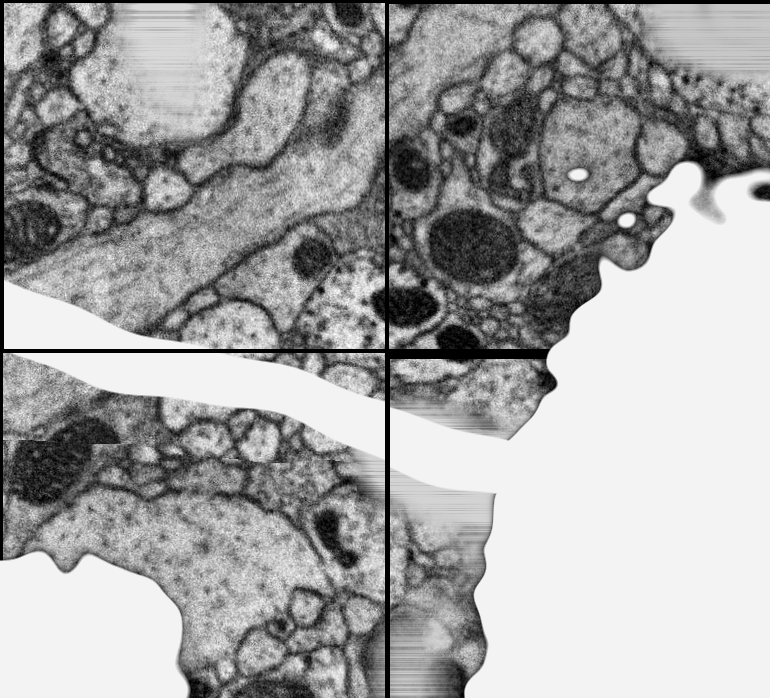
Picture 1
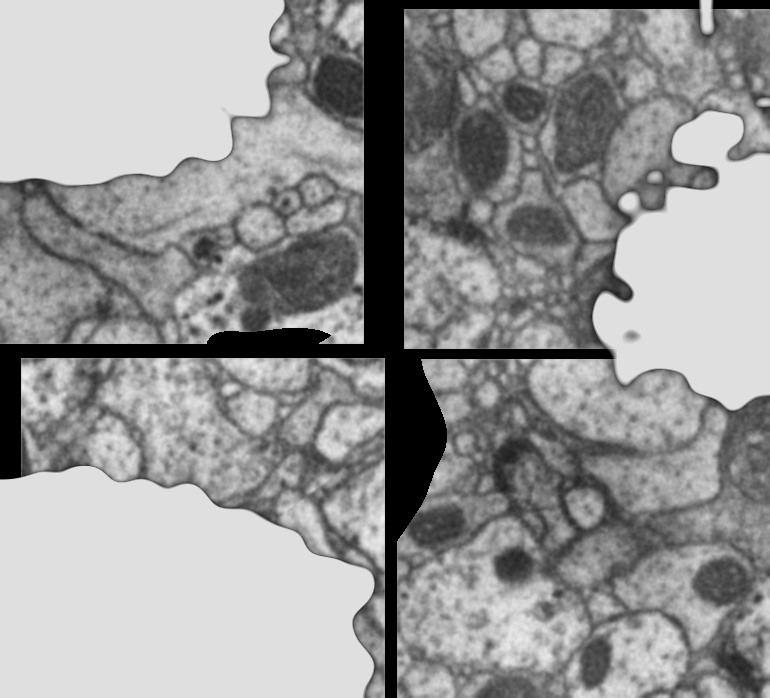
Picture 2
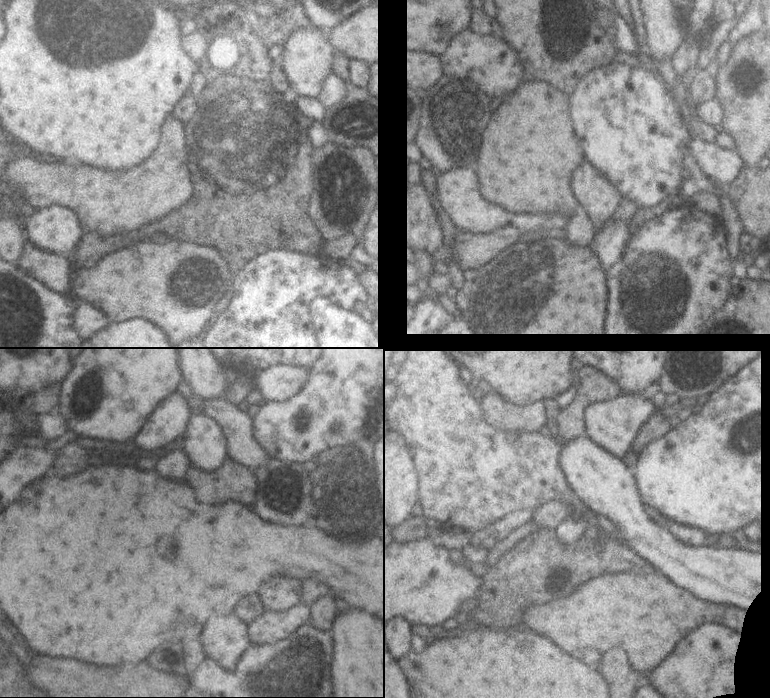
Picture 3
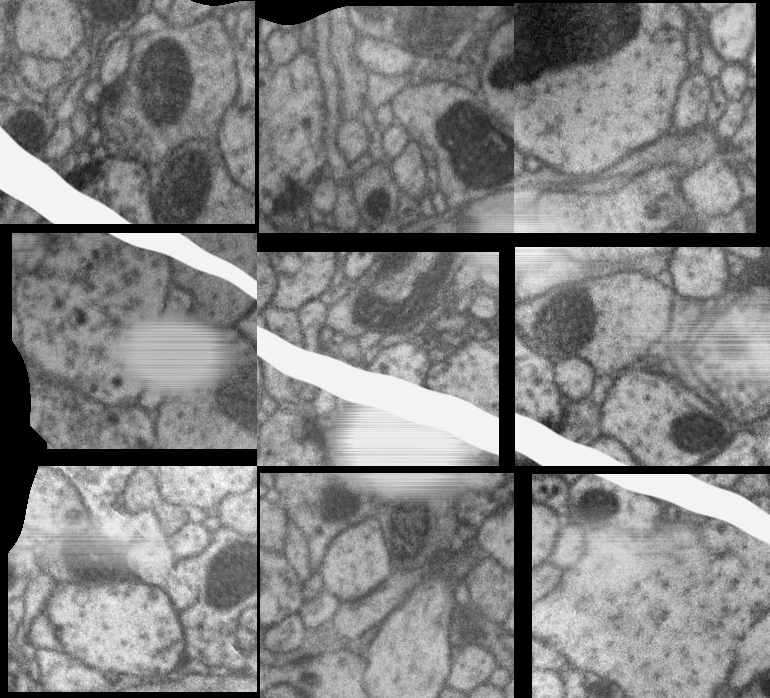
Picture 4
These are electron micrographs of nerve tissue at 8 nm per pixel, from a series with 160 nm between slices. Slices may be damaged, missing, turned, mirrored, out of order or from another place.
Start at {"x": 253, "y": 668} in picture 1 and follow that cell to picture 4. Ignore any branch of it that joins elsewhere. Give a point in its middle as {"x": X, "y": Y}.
{"x": 543, "y": 691}

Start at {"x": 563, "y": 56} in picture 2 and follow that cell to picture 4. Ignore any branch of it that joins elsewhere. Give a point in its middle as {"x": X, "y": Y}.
{"x": 353, "y": 139}

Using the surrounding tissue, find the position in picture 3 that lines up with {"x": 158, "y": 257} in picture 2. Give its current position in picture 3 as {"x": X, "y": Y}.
{"x": 123, "y": 682}

